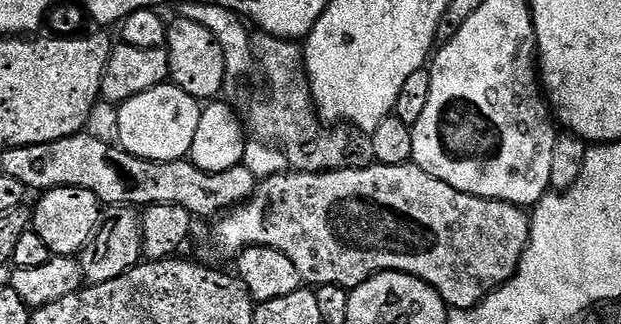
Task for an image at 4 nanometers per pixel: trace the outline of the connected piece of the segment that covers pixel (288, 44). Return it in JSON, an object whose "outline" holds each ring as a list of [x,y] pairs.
{"outline":[[[257,32],[252,35],[251,41],[253,43],[253,57],[255,59],[256,65],[261,66],[261,74],[265,77],[265,86],[269,89],[269,95],[266,96],[262,102],[253,102],[249,106],[249,118],[247,114],[247,130],[250,135],[256,141],[263,142],[266,145],[273,147],[277,150],[281,150],[283,156],[286,157],[288,165],[292,167],[294,171],[304,172],[306,174],[320,174],[327,170],[362,170],[363,168],[367,168],[368,166],[374,165],[375,159],[373,157],[372,150],[372,140],[368,133],[364,134],[364,129],[358,128],[353,124],[344,124],[345,126],[337,126],[334,130],[328,130],[327,127],[324,126],[323,123],[317,119],[317,110],[313,105],[315,105],[315,99],[313,97],[313,87],[311,85],[311,79],[309,77],[309,71],[305,69],[305,51],[302,49],[300,45],[296,41],[287,39],[287,38],[276,38],[275,36],[271,36],[270,34],[266,34],[264,32]]]}

